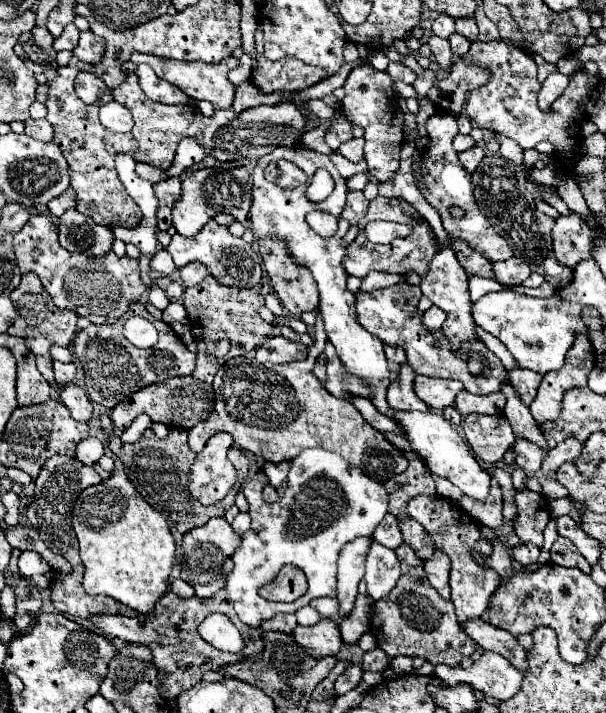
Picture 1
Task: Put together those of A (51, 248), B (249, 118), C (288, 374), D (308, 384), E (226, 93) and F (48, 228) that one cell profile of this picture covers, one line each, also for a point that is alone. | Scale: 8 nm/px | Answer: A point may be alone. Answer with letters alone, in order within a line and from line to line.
A F
B
C D
E

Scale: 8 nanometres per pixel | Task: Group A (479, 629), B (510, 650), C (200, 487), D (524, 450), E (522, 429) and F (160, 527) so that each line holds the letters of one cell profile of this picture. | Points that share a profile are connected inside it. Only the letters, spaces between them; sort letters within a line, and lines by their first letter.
A B
C
D
E
F

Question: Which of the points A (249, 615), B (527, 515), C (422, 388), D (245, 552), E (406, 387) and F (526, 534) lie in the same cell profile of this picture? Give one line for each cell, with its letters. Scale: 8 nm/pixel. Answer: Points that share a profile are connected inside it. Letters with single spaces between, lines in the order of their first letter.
A D
B F
C
E

